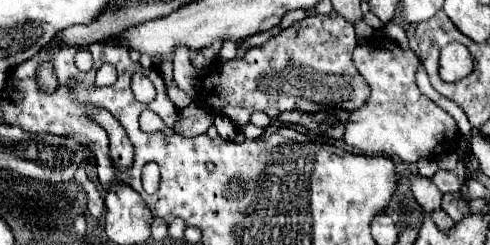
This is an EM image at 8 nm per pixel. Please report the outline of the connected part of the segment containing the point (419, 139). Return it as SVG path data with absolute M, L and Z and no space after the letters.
M376 36L364 46L356 46L354 64L370 86L370 98L346 122L344 142L348 146L364 154L394 156L406 164L436 158L440 152L456 146L454 136L446 136L446 132L458 132L456 120L416 86L420 60L412 50L404 50L394 42L380 42L380 36Z

